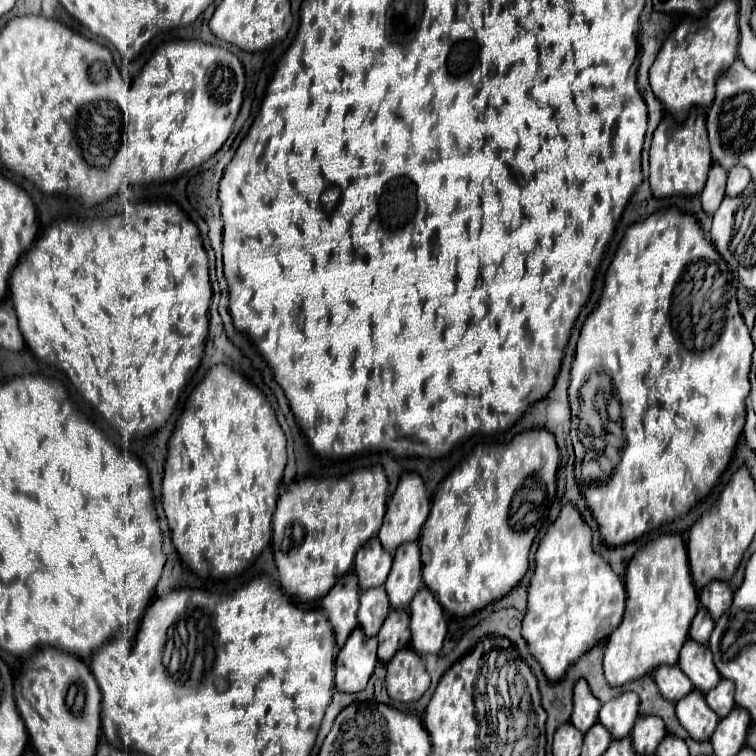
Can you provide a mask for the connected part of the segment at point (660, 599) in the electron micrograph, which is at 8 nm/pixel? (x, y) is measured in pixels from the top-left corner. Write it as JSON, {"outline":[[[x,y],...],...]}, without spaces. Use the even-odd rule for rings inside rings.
{"outline":[[[664,534],[638,550],[626,566],[624,582],[628,592],[626,612],[620,626],[606,640],[604,648],[604,676],[612,686],[622,686],[630,680],[636,680],[660,664],[676,664],[680,648],[688,640],[688,628],[694,612],[698,610],[698,590],[694,588],[694,580],[690,580],[687,548],[680,534]]]}

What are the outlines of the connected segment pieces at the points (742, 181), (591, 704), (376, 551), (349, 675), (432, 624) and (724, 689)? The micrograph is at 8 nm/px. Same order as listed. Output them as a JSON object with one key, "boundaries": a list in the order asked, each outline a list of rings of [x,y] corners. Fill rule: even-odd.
{"boundaries":[[[[734,166],[732,170],[728,170],[728,186],[726,186],[726,194],[728,196],[738,196],[748,184],[752,182],[750,178],[750,170],[746,166]]],[[[578,680],[574,684],[574,712],[570,722],[580,730],[586,732],[596,720],[600,710],[600,700],[590,692],[590,686],[586,680]]],[[[370,538],[356,554],[354,572],[358,576],[360,590],[382,586],[390,572],[392,554],[386,552],[378,538]]],[[[356,628],[350,634],[350,640],[346,640],[334,662],[338,690],[360,692],[366,688],[378,662],[376,648],[378,640],[366,636],[362,628]]],[[[422,588],[418,596],[410,602],[410,630],[412,648],[418,654],[438,654],[448,632],[444,608],[438,604],[436,596]]],[[[720,680],[718,686],[706,694],[706,702],[720,718],[724,718],[734,708],[734,684],[730,684],[730,680]]]]}

